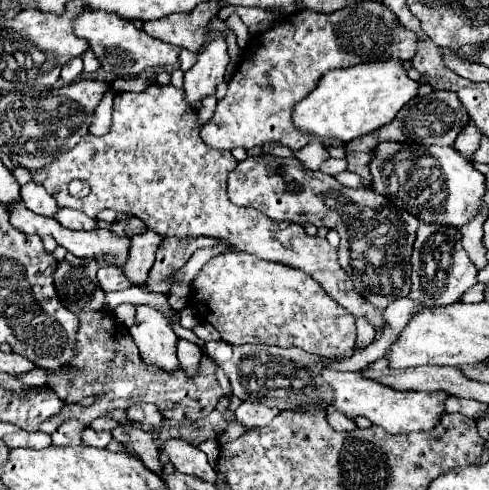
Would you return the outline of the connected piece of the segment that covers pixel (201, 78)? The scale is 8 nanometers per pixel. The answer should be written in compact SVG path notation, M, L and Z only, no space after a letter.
M218 35L212 39L204 51L198 55L198 61L192 69L184 73L184 101L190 107L198 107L202 99L214 95L216 87L224 79L224 71L230 57L226 51L226 41Z

